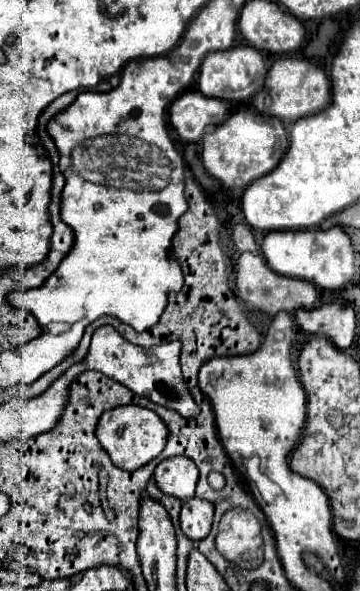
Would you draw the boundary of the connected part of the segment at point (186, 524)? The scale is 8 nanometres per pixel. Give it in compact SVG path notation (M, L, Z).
M193 497L191 501L183 503L181 507L181 529L191 541L201 541L211 531L213 521L213 505L209 501L203 501L199 497Z

